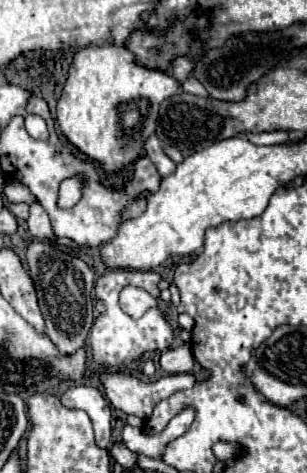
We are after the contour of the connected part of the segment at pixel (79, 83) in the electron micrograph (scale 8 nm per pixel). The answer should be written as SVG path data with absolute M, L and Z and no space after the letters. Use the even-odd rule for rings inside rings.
M112 42L88 46L74 56L64 92L56 106L56 122L68 142L76 146L78 152L98 162L108 176L122 174L144 154L142 142L156 130L160 104L176 94L178 88L174 76L136 66L134 56L122 46ZM128 104L142 108L140 122L132 130L128 130L122 120Z

